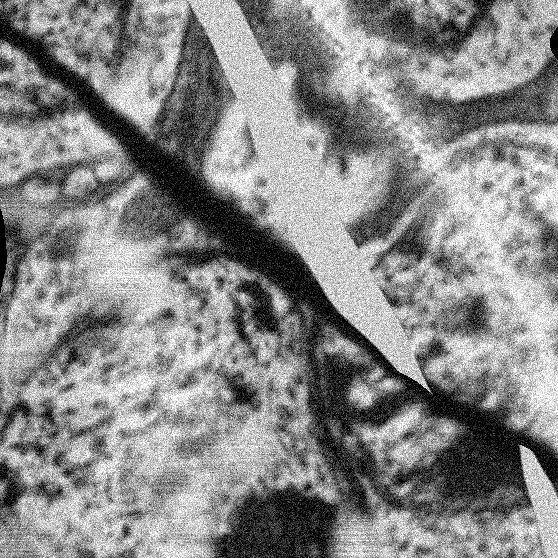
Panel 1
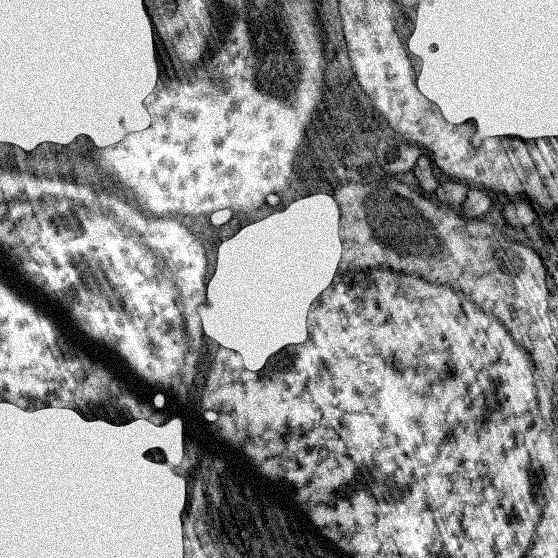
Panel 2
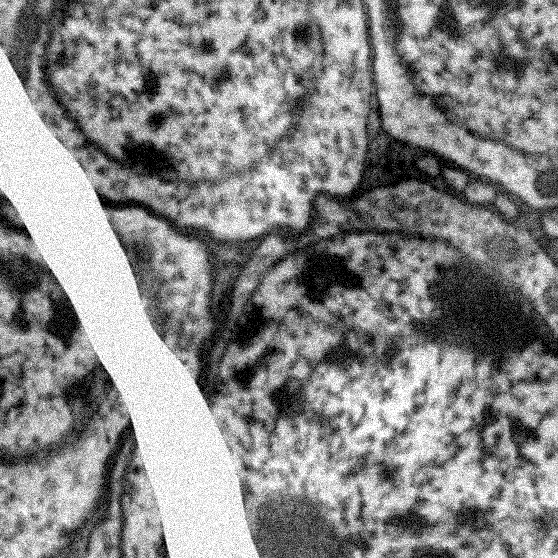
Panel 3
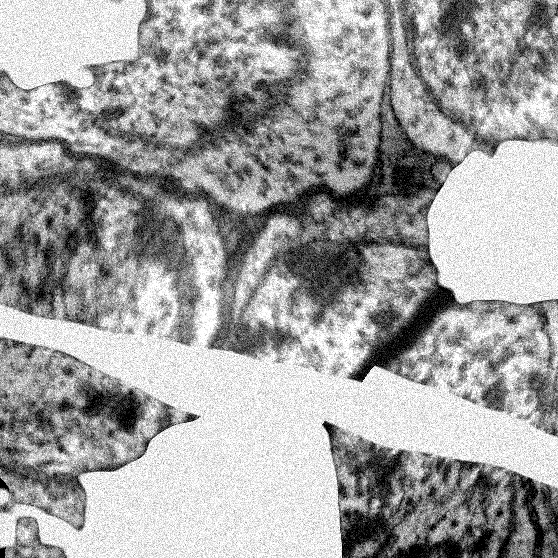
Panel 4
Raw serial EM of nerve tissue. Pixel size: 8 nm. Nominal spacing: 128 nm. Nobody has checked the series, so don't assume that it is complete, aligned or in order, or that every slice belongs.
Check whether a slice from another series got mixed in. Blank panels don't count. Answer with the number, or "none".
none

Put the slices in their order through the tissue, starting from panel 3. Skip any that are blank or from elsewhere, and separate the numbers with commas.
3, 4, 2, 1

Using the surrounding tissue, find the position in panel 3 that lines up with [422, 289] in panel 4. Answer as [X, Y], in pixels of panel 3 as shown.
[407, 278]

